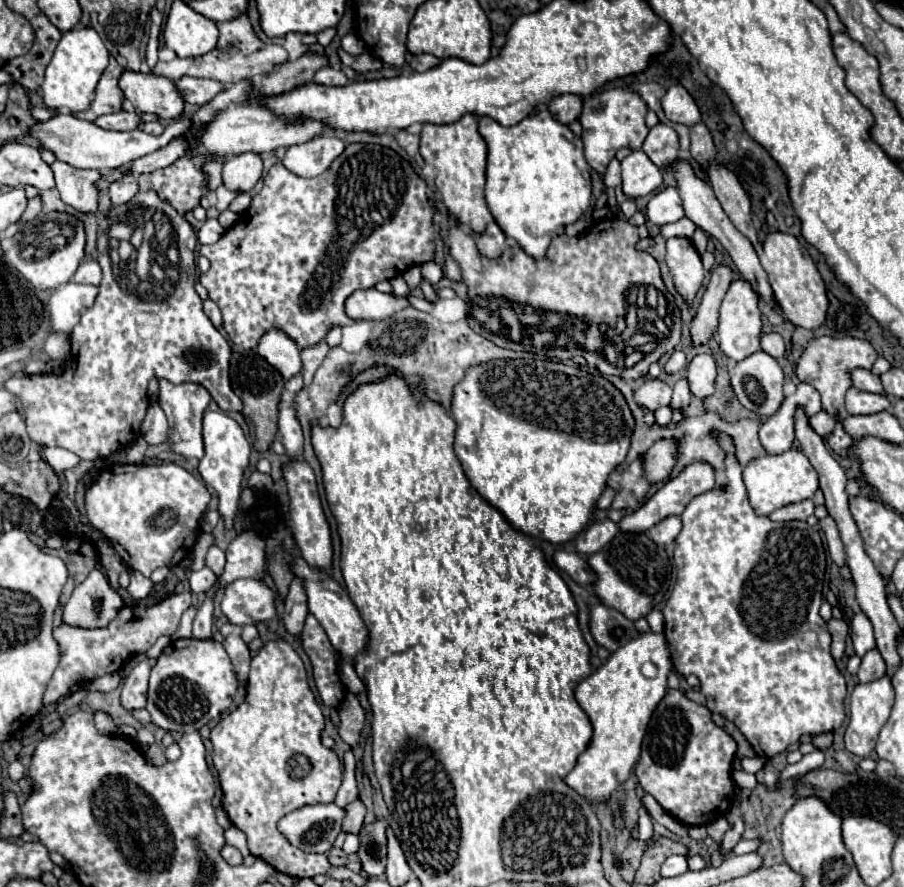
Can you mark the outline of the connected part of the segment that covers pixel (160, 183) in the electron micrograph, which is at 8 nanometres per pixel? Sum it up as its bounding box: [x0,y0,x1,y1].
[138,157,208,215]

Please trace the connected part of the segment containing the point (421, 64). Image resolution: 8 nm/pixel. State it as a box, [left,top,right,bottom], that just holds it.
[410,55,440,71]

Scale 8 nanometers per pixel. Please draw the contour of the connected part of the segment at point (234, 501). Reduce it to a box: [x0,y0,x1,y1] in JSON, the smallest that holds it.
[200,411,250,529]

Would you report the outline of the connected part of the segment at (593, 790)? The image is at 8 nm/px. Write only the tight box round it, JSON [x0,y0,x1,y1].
[566,631,672,803]

